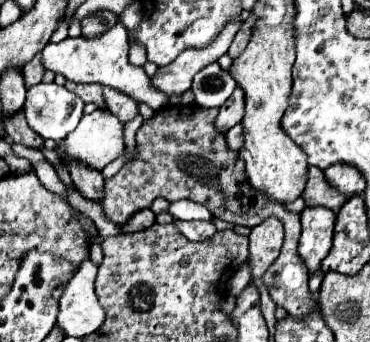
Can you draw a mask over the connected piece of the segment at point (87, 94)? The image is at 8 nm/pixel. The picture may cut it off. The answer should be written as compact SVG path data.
M66 82L64 84L68 90L72 90L74 94L78 94L82 100L92 100L98 108L106 108L104 106L104 96L102 96L102 90L104 86L100 84L76 84L76 82Z

